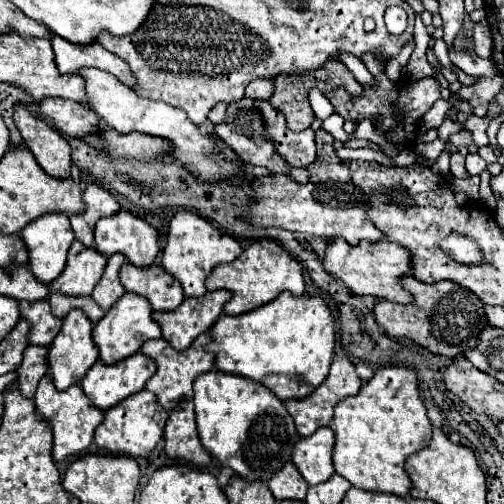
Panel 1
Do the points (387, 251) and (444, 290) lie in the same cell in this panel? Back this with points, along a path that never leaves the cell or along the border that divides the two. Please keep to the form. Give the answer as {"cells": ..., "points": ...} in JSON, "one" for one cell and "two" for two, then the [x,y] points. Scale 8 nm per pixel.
{"cells":"two","points":[[378,300],[386,299],[387,301],[403,305],[412,303],[413,296],[400,284],[400,278],[410,274]]}

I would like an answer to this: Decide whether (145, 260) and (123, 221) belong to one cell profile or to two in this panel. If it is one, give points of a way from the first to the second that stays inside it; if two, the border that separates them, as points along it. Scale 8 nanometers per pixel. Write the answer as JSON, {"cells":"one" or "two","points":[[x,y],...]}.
{"cells":"one","points":[[142,260],[134,248]]}

